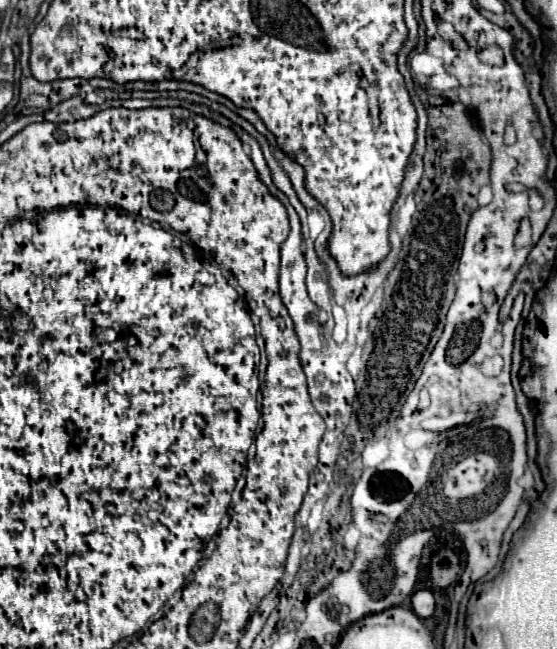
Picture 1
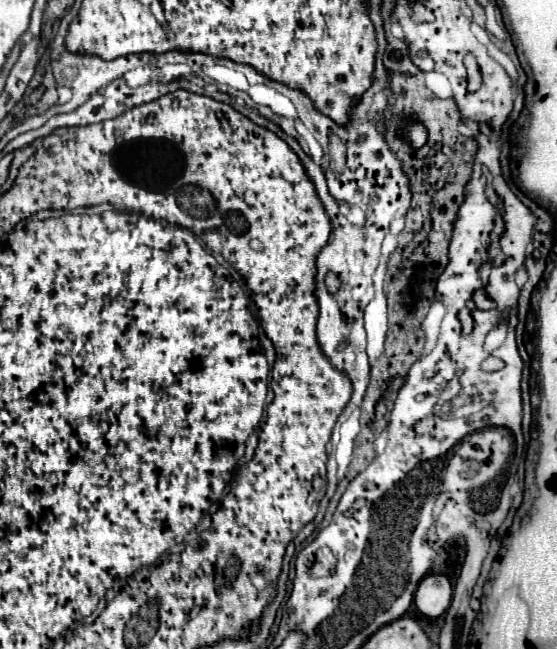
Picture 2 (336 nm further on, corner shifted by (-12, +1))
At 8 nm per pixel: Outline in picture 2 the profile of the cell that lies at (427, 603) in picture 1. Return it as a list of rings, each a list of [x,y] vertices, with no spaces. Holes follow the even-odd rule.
[[[426,575],[416,591],[416,607],[426,617],[440,617],[452,599],[450,581],[444,575]]]

